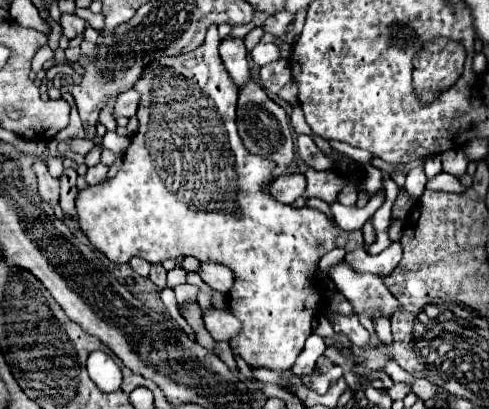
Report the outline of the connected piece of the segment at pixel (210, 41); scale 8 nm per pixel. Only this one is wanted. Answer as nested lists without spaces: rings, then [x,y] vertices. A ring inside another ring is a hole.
[[[211,24],[201,46],[141,72],[133,84],[133,90],[141,94],[137,108],[139,132],[125,152],[123,168],[111,180],[79,190],[75,208],[83,234],[115,264],[129,262],[133,256],[141,256],[149,264],[161,264],[175,256],[195,256],[199,262],[217,262],[231,268],[235,284],[227,304],[229,312],[243,322],[241,336],[229,342],[231,350],[251,368],[281,372],[295,364],[313,330],[313,318],[319,314],[323,296],[315,284],[319,258],[333,248],[343,248],[345,252],[363,248],[365,240],[361,230],[347,232],[315,208],[293,208],[273,200],[265,184],[275,164],[249,154],[237,136],[235,106],[239,90],[225,72],[219,44],[217,26]]]

